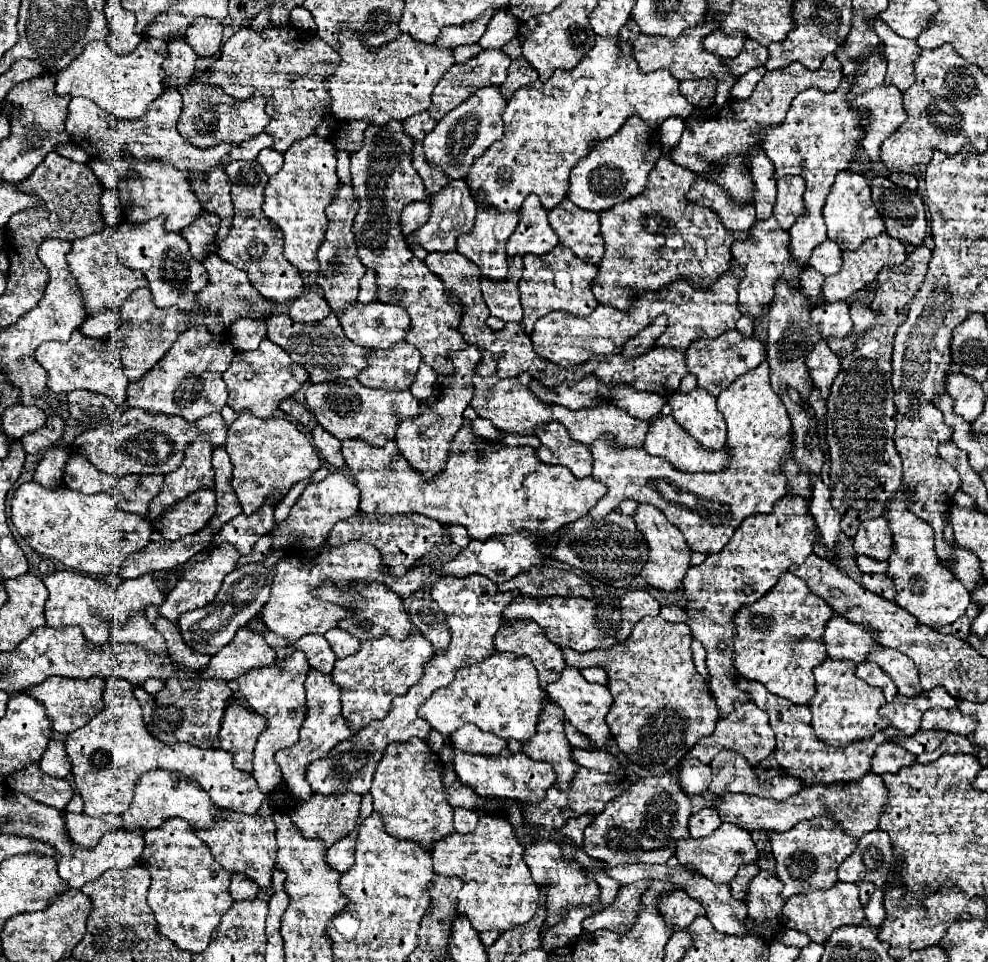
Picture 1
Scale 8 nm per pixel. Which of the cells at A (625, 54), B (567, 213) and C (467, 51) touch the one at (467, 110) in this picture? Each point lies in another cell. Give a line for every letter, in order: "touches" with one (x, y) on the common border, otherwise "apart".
A: touches (492, 144)
B: apart
C: apart

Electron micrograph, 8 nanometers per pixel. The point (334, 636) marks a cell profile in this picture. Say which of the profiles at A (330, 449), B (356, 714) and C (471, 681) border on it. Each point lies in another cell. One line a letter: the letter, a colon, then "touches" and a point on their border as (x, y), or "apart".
A: apart
B: touches (352, 654)
C: apart

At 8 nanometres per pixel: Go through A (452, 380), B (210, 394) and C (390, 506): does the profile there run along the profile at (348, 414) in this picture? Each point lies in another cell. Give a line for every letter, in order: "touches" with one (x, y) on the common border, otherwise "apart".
A: touches (408, 416)
B: apart
C: touches (368, 442)

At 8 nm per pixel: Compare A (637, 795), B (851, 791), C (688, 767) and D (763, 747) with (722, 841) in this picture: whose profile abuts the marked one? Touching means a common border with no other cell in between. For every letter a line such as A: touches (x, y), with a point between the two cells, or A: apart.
A: touches (677, 845)
B: touches (737, 825)
C: apart
D: apart

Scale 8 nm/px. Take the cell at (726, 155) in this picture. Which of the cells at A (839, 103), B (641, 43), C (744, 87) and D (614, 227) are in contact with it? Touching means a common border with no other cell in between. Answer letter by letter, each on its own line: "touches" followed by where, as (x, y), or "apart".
A: touches (790, 104)
B: touches (725, 103)
C: touches (752, 92)
D: touches (681, 165)

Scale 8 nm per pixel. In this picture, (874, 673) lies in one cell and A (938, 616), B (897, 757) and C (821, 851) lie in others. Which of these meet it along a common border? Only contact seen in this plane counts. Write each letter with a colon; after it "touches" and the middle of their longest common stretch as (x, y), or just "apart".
A: apart
B: apart
C: apart

